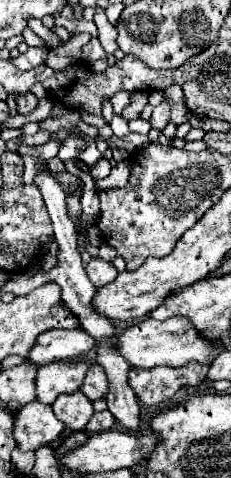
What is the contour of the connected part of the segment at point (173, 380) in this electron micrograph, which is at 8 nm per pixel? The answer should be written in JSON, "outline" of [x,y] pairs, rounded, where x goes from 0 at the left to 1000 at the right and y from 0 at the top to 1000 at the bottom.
{"outline":[[[818,759],[810,768],[740,772],[740,768],[671,768],[636,776],[567,772],[558,805],[584,826],[628,847],[688,847],[723,835],[723,822],[758,822],[784,805],[861,805],[896,785],[905,764]]]}

